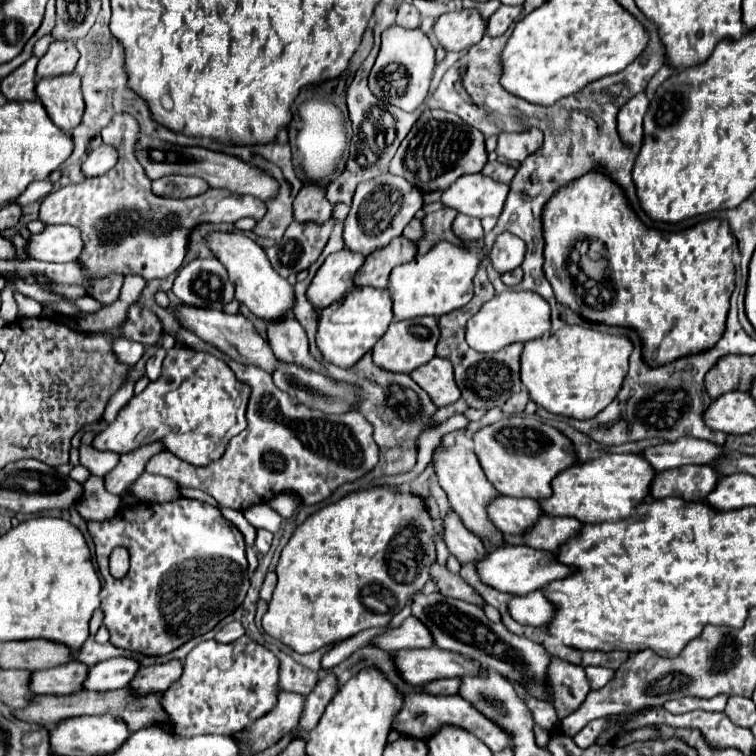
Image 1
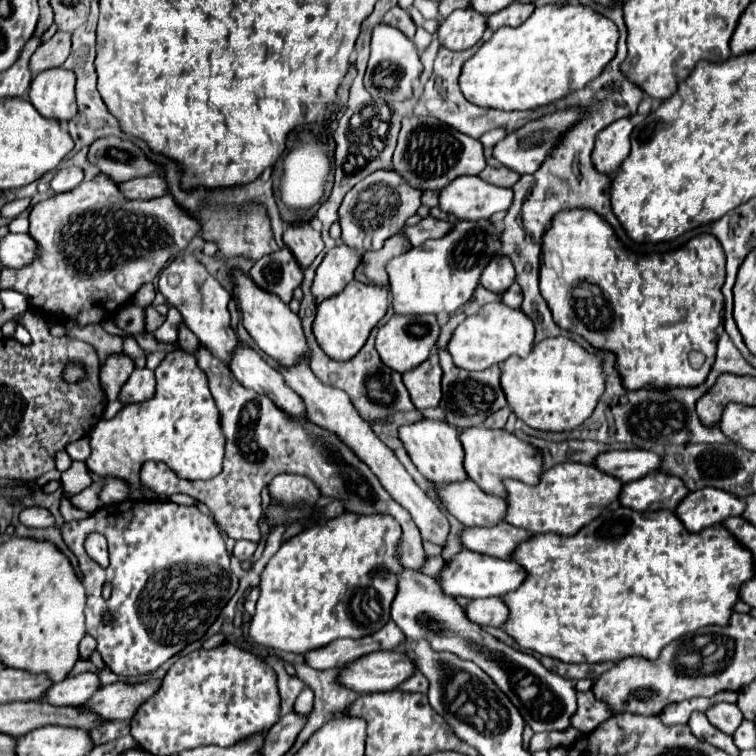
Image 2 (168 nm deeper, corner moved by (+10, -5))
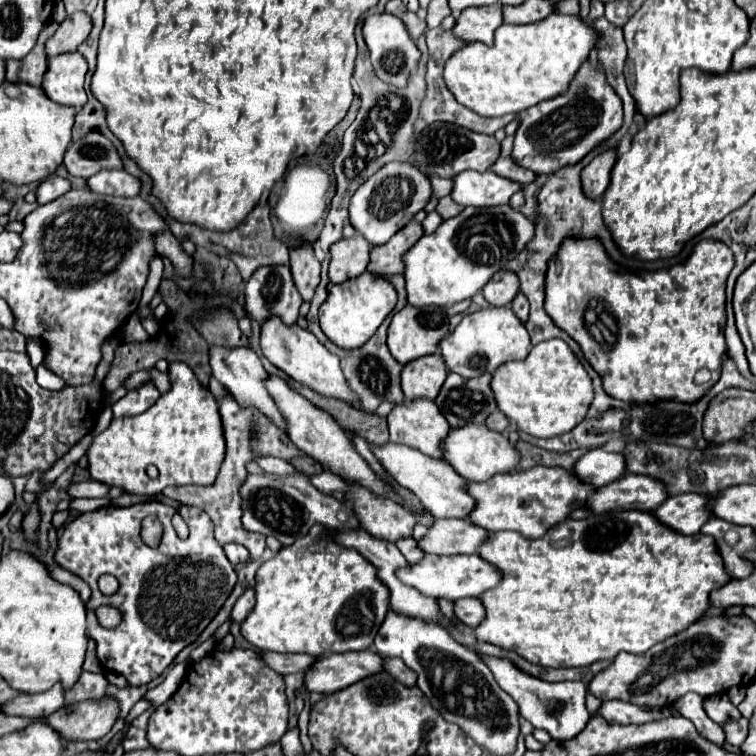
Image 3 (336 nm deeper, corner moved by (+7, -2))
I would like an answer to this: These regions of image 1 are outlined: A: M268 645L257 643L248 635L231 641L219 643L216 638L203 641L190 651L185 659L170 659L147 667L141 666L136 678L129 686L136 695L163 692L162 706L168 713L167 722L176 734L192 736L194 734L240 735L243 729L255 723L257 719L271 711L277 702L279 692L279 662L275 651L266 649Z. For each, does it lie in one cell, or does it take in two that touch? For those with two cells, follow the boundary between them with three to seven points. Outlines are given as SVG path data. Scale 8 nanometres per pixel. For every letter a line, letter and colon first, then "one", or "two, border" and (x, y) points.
A: two, border (183, 661), (181, 675), (163, 692)

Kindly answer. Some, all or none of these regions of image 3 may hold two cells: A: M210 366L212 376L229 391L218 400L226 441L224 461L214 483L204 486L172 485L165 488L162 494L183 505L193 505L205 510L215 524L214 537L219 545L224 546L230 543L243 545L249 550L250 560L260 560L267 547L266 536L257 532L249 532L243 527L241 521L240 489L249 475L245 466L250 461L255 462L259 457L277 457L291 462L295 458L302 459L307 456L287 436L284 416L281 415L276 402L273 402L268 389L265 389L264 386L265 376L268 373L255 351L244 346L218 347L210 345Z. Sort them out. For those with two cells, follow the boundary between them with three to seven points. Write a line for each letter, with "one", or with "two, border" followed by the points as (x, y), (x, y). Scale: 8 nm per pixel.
A: two, border (230, 391), (233, 398), (242, 407), (255, 407), (284, 431)

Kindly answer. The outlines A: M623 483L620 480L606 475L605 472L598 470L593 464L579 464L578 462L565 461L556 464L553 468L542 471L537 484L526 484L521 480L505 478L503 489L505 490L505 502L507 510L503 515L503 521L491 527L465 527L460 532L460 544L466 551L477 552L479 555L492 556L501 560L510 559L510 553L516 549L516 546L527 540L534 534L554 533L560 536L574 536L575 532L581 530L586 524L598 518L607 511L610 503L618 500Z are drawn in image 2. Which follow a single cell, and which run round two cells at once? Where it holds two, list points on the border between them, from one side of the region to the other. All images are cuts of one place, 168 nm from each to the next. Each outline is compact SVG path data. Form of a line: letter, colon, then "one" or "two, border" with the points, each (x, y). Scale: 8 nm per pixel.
A: two, border (503, 521), (529, 531), (532, 534)

